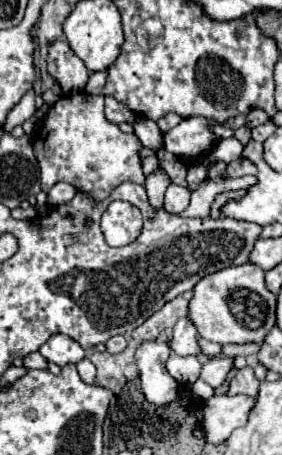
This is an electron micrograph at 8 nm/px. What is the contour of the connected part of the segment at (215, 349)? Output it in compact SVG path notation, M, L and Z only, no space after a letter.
M198 338L198 346L200 346L202 354L208 356L208 358L214 358L222 352L222 344L216 344L216 342L210 342L210 340L204 340L204 338Z

